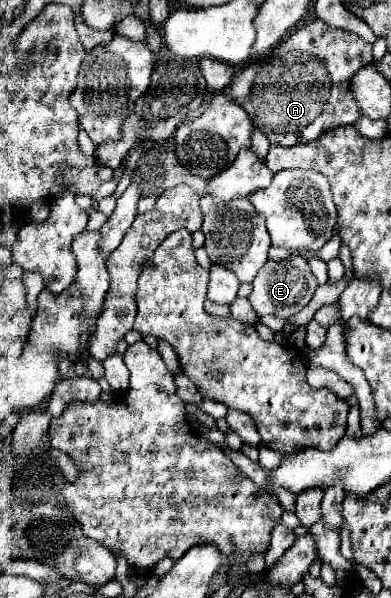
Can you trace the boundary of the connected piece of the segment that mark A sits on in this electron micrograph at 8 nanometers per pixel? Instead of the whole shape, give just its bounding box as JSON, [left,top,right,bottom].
[225,17,373,147]

